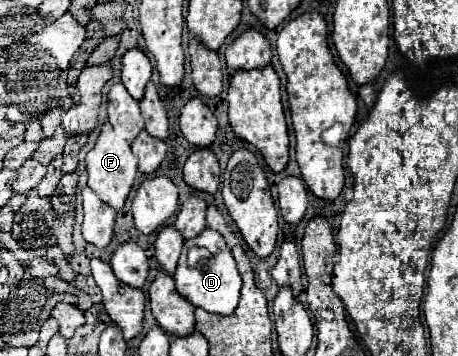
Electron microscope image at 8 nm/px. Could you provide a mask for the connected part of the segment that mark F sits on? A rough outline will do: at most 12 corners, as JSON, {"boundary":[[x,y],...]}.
{"boundary":[[103,125],[85,157],[89,187],[121,211],[137,179],[129,143]]}

